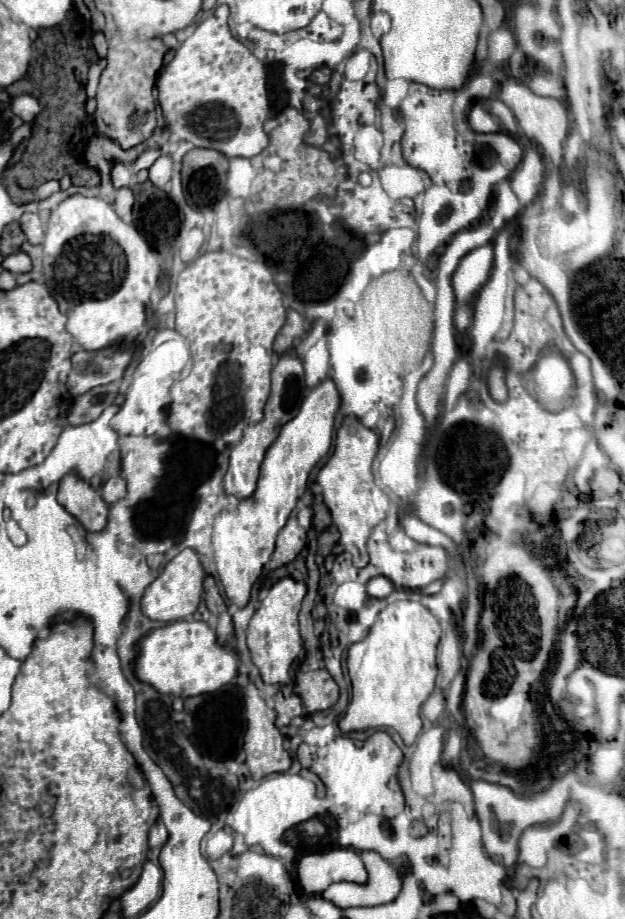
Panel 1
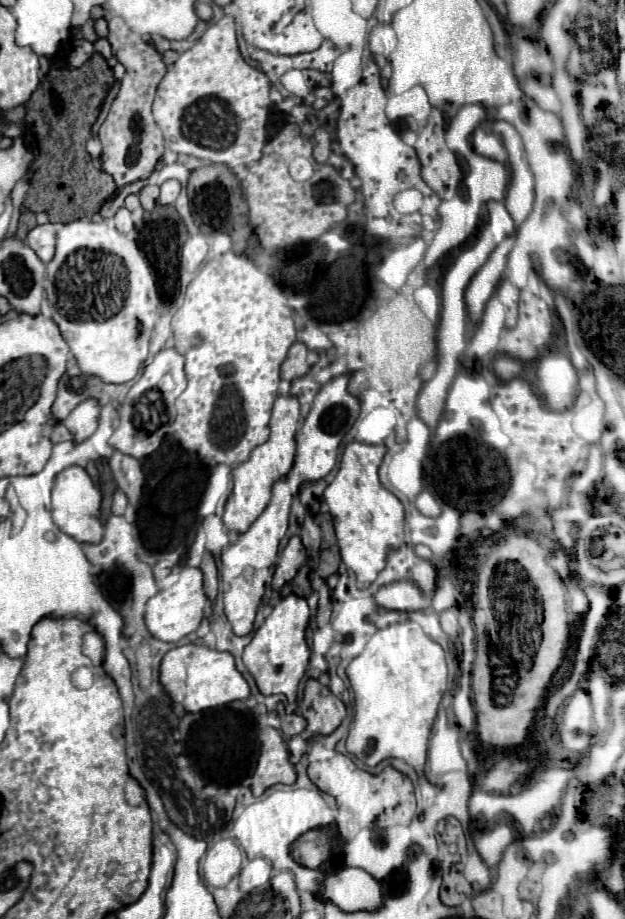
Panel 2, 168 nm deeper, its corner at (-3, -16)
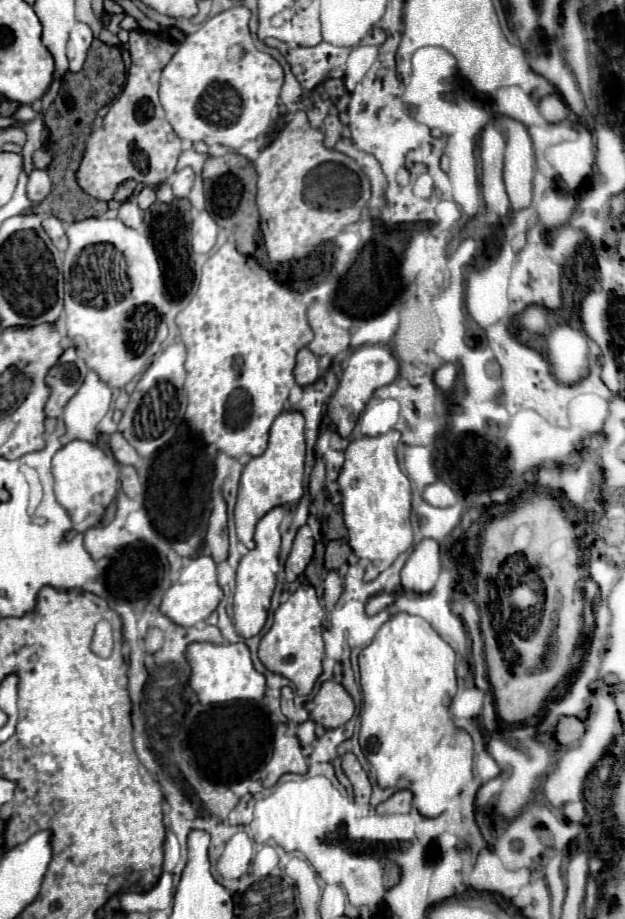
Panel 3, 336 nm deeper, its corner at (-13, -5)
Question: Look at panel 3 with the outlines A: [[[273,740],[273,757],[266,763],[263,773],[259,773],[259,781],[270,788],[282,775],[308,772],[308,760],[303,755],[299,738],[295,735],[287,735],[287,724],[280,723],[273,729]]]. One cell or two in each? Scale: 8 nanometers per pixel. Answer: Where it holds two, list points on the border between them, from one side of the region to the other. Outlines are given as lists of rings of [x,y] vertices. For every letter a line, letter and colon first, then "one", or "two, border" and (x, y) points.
A: one

